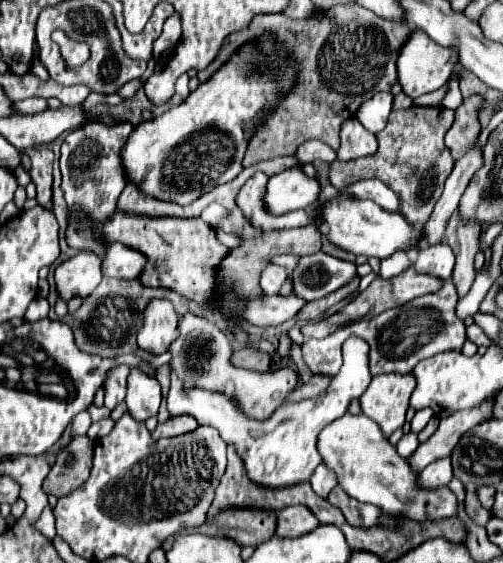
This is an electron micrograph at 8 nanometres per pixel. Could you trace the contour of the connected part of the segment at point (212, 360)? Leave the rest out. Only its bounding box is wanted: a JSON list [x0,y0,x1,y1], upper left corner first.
[170,314,298,420]

